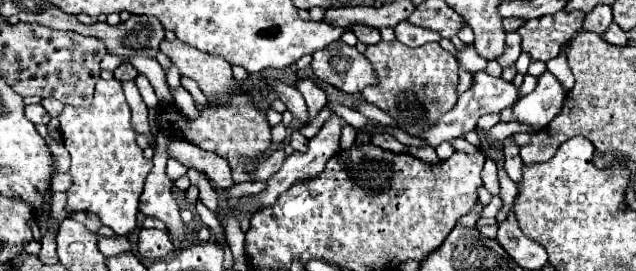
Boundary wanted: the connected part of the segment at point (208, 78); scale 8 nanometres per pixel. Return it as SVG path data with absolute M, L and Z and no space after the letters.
M180 40L162 42L160 52L178 66L182 76L196 80L208 100L224 100L230 94L232 68L224 58L208 56Z

